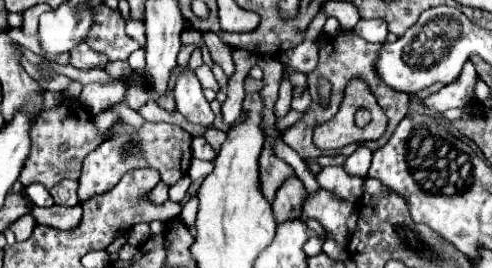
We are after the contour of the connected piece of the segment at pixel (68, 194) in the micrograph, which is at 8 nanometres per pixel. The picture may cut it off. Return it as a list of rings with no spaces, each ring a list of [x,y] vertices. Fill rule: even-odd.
[[[62,180],[60,186],[52,188],[50,194],[54,198],[56,204],[62,204],[62,206],[74,206],[78,204],[78,181],[76,180]]]

